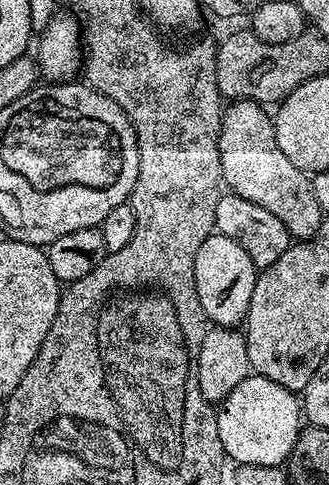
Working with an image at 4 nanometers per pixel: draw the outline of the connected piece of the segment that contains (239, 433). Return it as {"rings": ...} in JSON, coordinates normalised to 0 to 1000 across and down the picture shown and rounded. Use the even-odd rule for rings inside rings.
{"rings":[[[760,769],[736,790],[714,794],[714,802],[684,821],[684,829],[669,833],[660,847],[660,874],[678,926],[711,957],[851,963],[875,948],[900,901],[918,889],[921,839],[894,808],[860,802],[860,794],[836,794],[836,786],[812,786],[812,777]]]}

